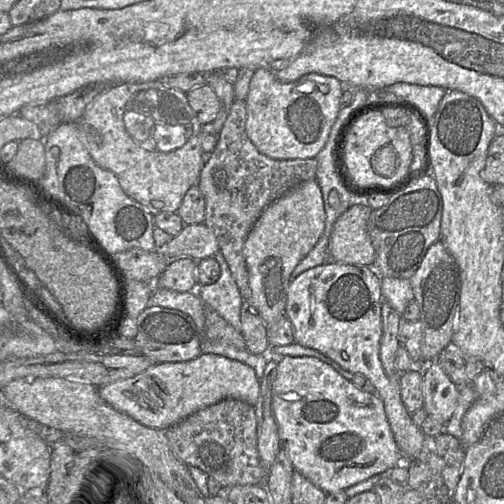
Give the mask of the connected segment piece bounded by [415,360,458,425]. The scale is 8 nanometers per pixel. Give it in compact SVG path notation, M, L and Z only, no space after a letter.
M437 360L415 367L420 367L423 371L423 408L429 416L446 425L457 407L458 386L447 376Z

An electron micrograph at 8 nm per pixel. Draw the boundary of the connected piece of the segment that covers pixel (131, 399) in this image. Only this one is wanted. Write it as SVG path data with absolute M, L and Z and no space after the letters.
M202 353L185 362L154 363L132 378L98 387L98 392L108 405L142 425L167 431L197 411L224 399L242 400L255 406L260 394L260 380L254 369L242 362Z

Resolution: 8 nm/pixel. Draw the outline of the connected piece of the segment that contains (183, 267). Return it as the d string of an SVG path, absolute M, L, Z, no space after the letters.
M188 256L170 260L165 270L154 281L154 287L178 292L190 291L198 282L197 261Z

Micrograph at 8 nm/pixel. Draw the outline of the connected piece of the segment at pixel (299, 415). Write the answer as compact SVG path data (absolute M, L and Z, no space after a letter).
M283 356L278 358L277 364L277 375L272 386L272 411L277 423L281 447L287 452L294 470L301 473L314 485L328 494L338 491L345 491L348 487L365 481L366 479L377 474L389 474L391 469L405 461L390 428L390 424L385 413L384 403L376 393L362 391L356 385L354 385L354 383L341 376L329 364L315 357Z

